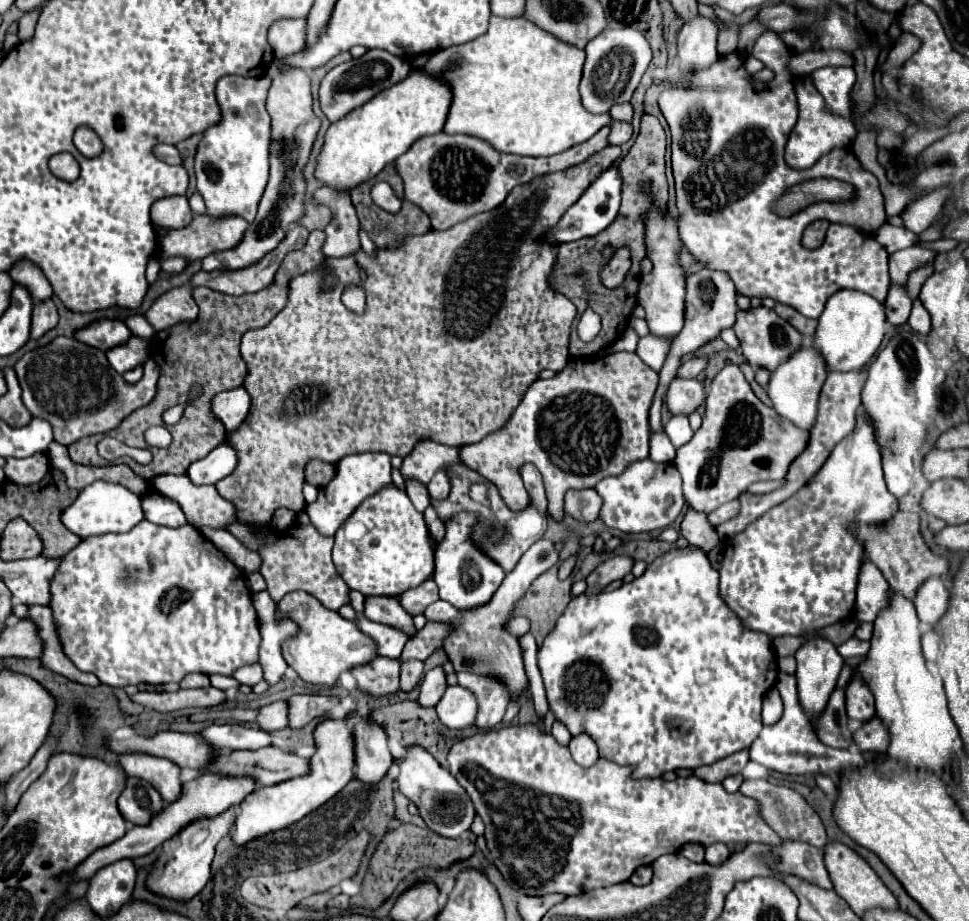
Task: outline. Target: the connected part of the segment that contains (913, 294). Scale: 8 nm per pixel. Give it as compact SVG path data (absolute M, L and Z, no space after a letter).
M924 266L924 268L916 270L916 272L910 276L910 280L908 280L908 296L910 296L912 302L918 298L918 292L920 292L920 288L922 288L924 280L926 280L932 272L934 272L932 266Z

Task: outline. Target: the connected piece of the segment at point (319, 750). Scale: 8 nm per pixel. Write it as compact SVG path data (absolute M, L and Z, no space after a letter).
M350 716L342 720L324 720L314 730L316 752L310 758L310 776L296 776L280 784L258 788L244 804L236 816L234 840L236 844L246 844L256 836L268 834L272 830L282 830L296 820L302 820L308 812L316 810L320 804L328 802L340 788L344 788L354 778L354 734L348 726Z

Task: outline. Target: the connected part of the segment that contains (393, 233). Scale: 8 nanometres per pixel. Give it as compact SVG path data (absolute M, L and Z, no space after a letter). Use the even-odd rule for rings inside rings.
M388 164L388 168L384 168L384 172L380 172L380 176L376 176L376 178L372 178L372 180L366 180L364 184L358 184L356 188L352 188L350 196L352 196L352 204L354 204L356 212L358 212L362 230L366 230L366 232L370 234L372 242L374 242L378 248L386 248L386 250L388 250L388 248L394 248L394 246L398 246L406 236L420 236L420 234L426 234L426 232L430 230L430 218L426 216L426 212L422 212L416 204L412 204L412 202L408 202L408 200L404 198L402 178L400 178L398 172L396 172L396 164ZM380 180L388 182L388 184L392 186L394 194L402 200L402 210L400 210L398 214L388 214L386 210L382 210L380 206L376 206L376 204L372 202L372 198L370 198L370 188L372 188L376 182L380 182Z

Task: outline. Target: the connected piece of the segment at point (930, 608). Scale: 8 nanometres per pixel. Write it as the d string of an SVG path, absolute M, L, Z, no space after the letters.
M932 578L932 580L924 582L920 586L920 590L916 592L916 600L914 600L918 620L922 624L934 626L946 614L948 598L950 598L950 594L940 578Z

